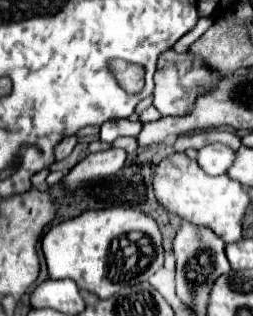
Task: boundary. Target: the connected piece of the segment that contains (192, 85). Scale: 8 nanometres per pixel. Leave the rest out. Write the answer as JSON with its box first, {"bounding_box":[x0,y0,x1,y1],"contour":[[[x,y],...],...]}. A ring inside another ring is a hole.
{"bounding_box":[153,48,221,116],"contour":[[[173,48],[165,50],[159,60],[157,60],[157,70],[155,70],[155,96],[153,96],[153,106],[161,112],[161,116],[185,116],[191,112],[195,100],[213,88],[217,88],[221,74],[213,72],[209,64],[201,56],[195,56],[191,52],[179,54]]]}

